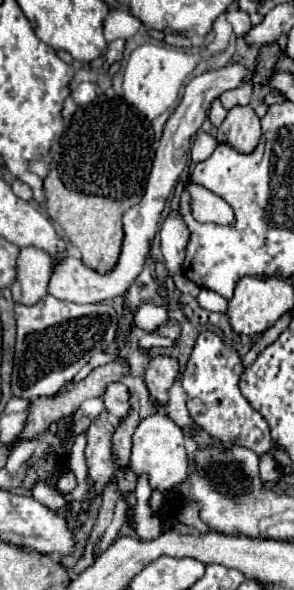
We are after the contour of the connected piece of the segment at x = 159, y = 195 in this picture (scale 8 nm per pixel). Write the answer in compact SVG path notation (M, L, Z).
M235 62L235 64L227 64L223 68L217 68L217 70L209 70L209 72L201 74L201 76L195 76L187 82L185 94L183 94L179 106L175 108L175 112L171 114L171 118L165 124L161 144L155 152L155 160L153 160L153 168L151 168L151 174L149 174L145 196L137 206L133 206L131 210L127 210L123 214L125 238L123 238L121 258L119 258L115 270L111 270L107 274L99 274L95 270L89 270L79 258L69 256L63 262L57 262L53 272L51 272L51 280L49 280L49 288L47 288L51 296L55 296L59 300L69 300L69 302L105 302L105 300L113 300L113 298L125 294L125 290L131 286L131 282L143 270L143 264L145 264L147 254L149 254L151 240L157 232L159 218L161 218L161 212L165 208L165 200L171 194L179 174L187 166L187 156L189 156L189 150L191 150L191 138L201 128L201 124L207 116L207 108L225 90L239 88L245 82L253 82L253 78L255 78L253 68L247 68L247 66Z

